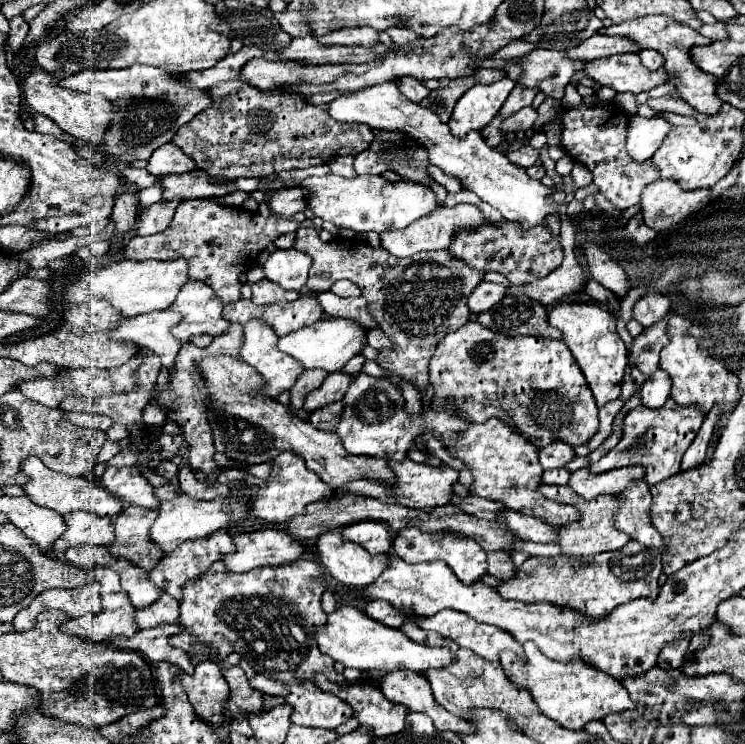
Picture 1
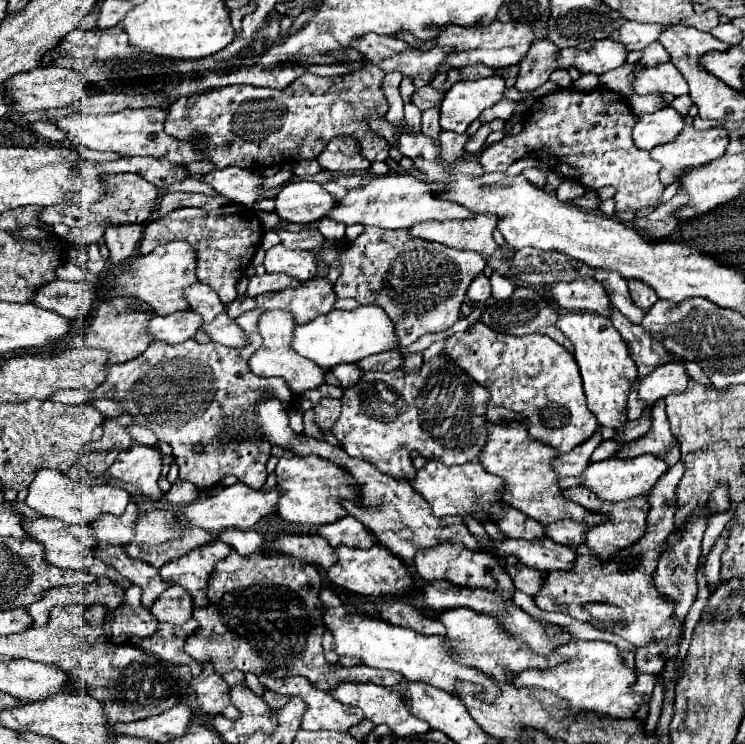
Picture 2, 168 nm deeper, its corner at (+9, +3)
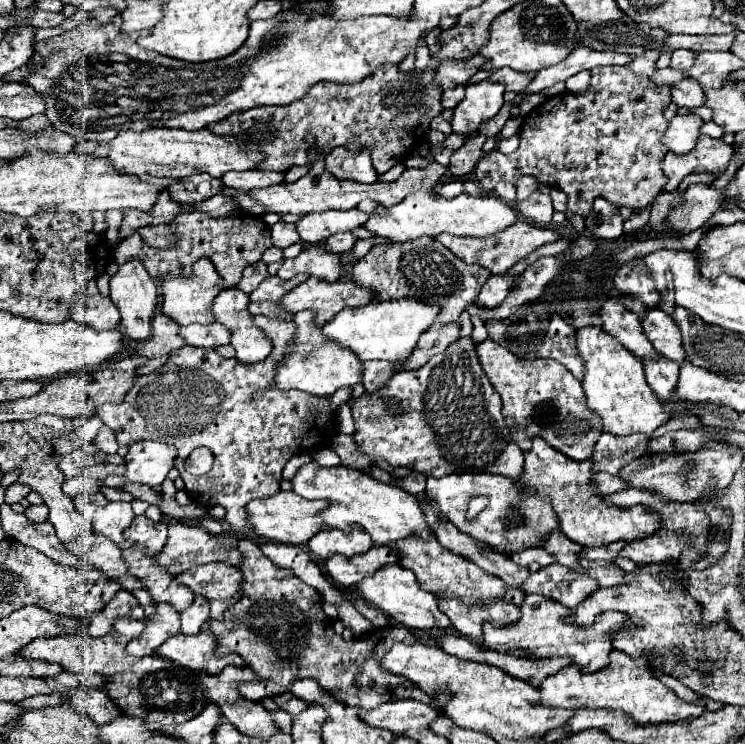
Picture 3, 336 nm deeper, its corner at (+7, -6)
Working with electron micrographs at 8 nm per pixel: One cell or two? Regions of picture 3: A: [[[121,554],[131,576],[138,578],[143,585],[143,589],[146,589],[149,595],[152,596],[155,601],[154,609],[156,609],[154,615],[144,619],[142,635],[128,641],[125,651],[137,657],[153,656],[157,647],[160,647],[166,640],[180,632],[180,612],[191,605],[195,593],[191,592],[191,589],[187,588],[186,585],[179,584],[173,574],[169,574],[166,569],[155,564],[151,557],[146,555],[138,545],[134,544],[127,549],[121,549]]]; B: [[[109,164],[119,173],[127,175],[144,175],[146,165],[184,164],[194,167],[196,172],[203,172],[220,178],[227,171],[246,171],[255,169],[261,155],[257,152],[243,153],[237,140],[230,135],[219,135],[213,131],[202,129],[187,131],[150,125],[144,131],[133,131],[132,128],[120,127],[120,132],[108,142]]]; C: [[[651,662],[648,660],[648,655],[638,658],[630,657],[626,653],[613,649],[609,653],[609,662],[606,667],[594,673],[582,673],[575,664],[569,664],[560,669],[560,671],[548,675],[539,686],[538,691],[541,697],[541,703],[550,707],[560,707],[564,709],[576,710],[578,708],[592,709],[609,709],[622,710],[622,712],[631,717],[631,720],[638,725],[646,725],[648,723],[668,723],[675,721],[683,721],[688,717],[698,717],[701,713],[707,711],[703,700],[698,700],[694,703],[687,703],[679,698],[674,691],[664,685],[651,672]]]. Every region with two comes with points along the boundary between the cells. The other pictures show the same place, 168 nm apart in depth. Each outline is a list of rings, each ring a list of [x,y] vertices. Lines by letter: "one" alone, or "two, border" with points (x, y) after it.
A: two, border (155, 602), (165, 602), (179, 612)
B: one
C: one

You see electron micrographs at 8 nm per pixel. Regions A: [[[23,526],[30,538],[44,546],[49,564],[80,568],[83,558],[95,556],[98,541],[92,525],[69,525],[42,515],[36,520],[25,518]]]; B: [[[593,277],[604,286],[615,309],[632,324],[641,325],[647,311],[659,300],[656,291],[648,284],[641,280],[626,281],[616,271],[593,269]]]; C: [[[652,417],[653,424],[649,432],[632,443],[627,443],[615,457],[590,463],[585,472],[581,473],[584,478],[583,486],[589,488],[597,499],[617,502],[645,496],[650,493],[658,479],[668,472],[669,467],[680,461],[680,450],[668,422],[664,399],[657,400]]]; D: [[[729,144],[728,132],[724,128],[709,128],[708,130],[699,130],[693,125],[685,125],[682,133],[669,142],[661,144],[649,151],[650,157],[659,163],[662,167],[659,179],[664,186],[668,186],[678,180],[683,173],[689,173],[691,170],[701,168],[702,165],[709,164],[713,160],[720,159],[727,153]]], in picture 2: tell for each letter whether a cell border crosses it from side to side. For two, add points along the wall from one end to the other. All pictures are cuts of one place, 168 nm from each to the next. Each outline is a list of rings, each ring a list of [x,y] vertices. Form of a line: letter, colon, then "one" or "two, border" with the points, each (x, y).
A: one
B: two, border (627, 281), (631, 300), (638, 307), (646, 311)
C: two, border (615, 457), (631, 457), (648, 452), (658, 456), (668, 467)
D: one

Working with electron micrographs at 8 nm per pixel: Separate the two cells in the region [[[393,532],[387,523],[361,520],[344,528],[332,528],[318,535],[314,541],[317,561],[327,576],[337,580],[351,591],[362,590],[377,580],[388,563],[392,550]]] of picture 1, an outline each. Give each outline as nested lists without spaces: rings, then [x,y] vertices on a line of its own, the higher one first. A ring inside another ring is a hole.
[[[361,520],[360,522],[350,523],[341,530],[345,540],[363,546],[370,555],[391,553],[393,532],[387,523]]]
[[[340,528],[325,530],[314,541],[317,561],[322,564],[327,576],[337,580],[351,591],[362,590],[377,580],[388,563],[388,554],[370,555],[363,546],[348,542],[343,538]]]

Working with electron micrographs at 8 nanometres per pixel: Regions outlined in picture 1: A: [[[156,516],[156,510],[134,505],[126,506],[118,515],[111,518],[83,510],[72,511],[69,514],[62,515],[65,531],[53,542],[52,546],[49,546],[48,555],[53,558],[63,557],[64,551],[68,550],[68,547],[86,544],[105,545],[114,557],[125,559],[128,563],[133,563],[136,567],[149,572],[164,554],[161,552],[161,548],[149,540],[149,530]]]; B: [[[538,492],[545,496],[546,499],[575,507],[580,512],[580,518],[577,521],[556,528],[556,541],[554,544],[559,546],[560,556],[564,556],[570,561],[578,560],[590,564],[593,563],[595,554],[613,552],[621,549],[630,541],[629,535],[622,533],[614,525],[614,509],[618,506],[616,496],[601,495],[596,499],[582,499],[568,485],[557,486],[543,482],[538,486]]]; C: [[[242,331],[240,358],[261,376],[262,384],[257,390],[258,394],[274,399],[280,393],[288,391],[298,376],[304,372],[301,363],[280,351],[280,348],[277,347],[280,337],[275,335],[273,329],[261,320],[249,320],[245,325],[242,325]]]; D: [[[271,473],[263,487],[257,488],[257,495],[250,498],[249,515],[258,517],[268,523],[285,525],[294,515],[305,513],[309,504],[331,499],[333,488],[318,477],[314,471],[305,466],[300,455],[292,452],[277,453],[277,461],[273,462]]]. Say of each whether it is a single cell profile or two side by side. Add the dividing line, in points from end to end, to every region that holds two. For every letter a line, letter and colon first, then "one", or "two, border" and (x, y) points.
A: two, border (110, 518), (113, 537), (112, 541), (106, 546)
B: one
C: one
D: one

